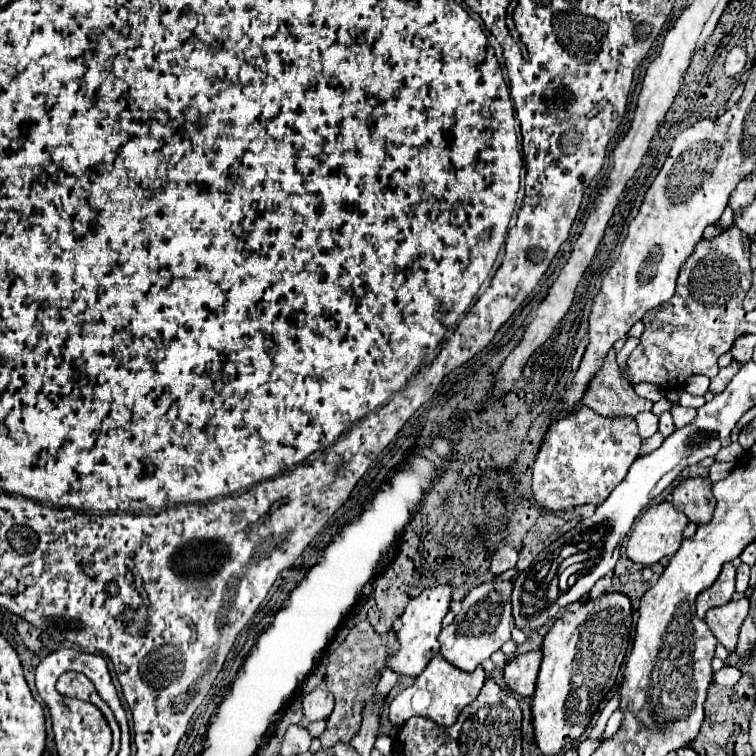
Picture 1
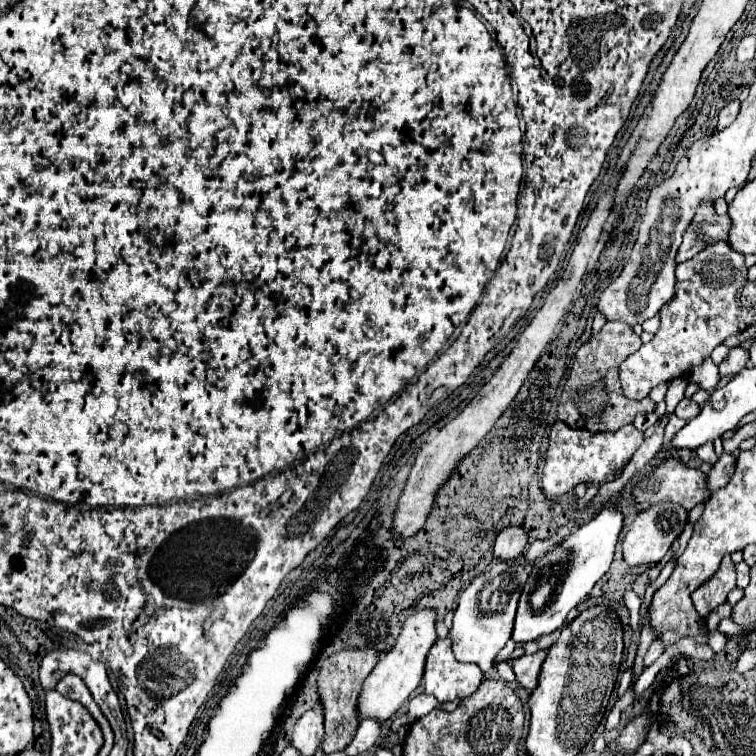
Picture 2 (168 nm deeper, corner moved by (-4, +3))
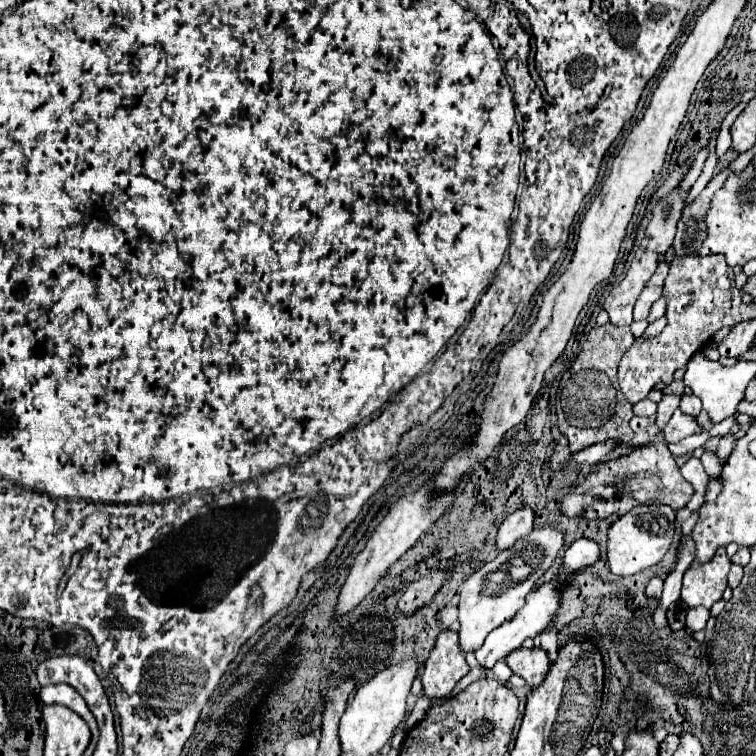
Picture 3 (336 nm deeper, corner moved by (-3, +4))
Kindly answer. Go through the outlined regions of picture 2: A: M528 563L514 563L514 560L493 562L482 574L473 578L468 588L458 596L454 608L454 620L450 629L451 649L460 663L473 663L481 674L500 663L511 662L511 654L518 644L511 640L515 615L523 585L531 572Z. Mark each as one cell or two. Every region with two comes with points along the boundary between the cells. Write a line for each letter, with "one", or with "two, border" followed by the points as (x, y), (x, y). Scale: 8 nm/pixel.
A: two, border (510, 640), (496, 653), (493, 658), (493, 665)

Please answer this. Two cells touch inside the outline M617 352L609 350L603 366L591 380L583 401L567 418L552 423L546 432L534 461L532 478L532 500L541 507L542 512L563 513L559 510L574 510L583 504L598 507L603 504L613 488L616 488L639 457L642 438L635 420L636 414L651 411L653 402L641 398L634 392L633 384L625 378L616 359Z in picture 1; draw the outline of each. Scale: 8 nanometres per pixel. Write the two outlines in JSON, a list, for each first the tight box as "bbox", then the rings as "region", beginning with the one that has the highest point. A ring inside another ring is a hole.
[{"bbox":[579,350,653,417],"region":[[[609,350],[603,366],[591,380],[579,405],[588,405],[604,417],[637,416],[651,411],[653,402],[634,392],[633,384],[625,378],[616,359],[617,352]]]},{"bbox":[532,405,642,513],"region":[[[579,405],[567,418],[552,423],[534,461],[532,500],[542,512],[563,513],[583,504],[603,504],[639,457],[642,438],[635,417],[600,416],[588,405]]]}]

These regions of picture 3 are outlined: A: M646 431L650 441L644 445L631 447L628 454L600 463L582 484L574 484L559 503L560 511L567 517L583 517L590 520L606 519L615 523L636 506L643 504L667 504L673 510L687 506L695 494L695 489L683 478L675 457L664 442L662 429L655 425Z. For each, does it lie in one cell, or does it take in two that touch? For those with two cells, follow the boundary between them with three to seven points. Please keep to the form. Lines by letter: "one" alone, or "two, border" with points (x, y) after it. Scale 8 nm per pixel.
A: one

